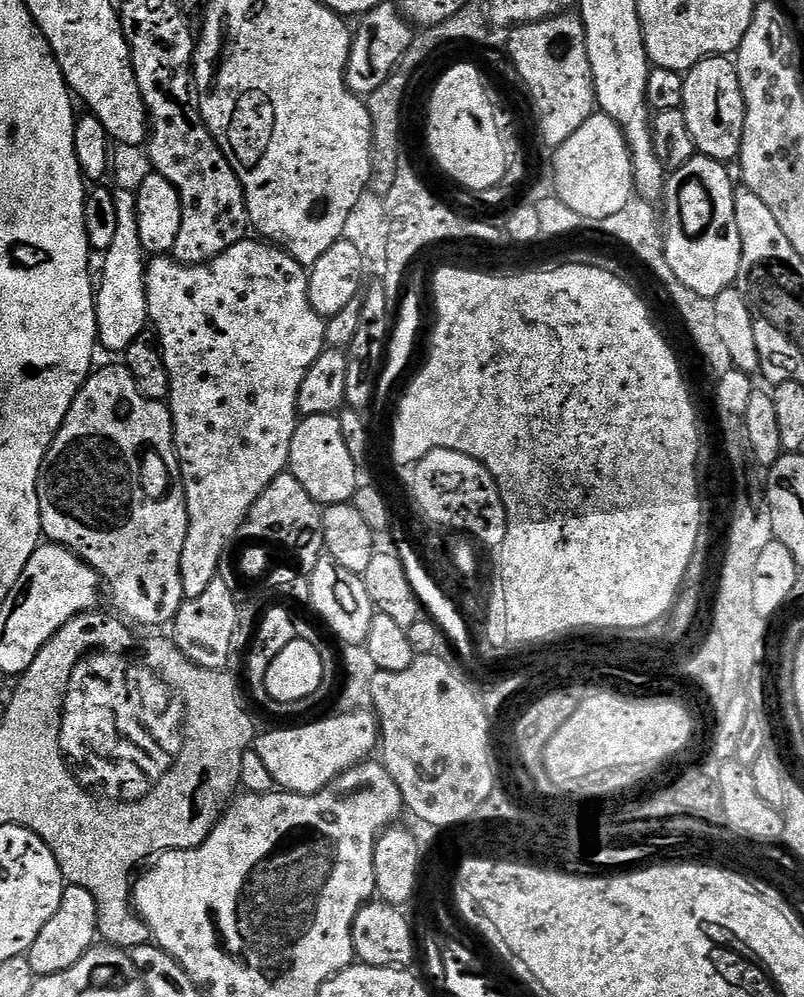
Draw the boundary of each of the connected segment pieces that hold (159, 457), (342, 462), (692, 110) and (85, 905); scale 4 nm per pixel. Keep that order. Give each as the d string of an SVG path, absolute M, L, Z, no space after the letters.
M93 374L82 386L82 390L74 398L58 434L44 459L44 469L40 472L38 486L38 502L40 503L40 530L51 543L69 548L75 556L86 561L100 576L101 581L112 591L112 600L116 603L115 611L121 617L136 624L171 625L176 619L180 605L186 597L182 590L182 546L186 546L186 530L188 529L188 511L186 510L186 494L184 479L180 469L180 460L176 456L174 442L174 426L172 425L172 410L162 400L147 400L134 386L119 388L118 385L100 384L99 375Z
M305 416L297 423L290 442L287 471L302 482L302 490L321 506L346 504L355 497L358 465L350 456L336 416Z
M707 56L686 73L682 111L699 155L721 162L739 157L744 133L744 99L742 86L738 86L736 65L729 57Z
M68 884L62 894L62 902L58 910L54 910L54 918L42 926L38 938L28 947L26 953L30 962L30 970L36 977L58 974L68 970L98 940L98 906L90 894L90 890L82 890L82 886Z

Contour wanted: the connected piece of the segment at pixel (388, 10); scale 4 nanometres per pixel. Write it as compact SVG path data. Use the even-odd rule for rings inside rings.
M385 2L364 13L355 25L352 49L348 55L346 82L351 92L367 96L386 82L386 78L400 63L414 35L413 25L395 3Z

